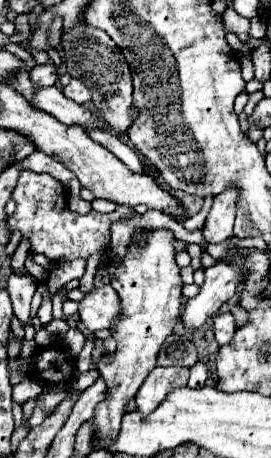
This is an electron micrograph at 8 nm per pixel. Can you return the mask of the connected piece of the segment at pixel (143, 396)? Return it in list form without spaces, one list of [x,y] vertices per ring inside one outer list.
[[[153,368],[135,396],[137,410],[143,416],[151,414],[153,408],[157,408],[167,394],[171,394],[175,388],[187,386],[187,380],[189,368]]]

